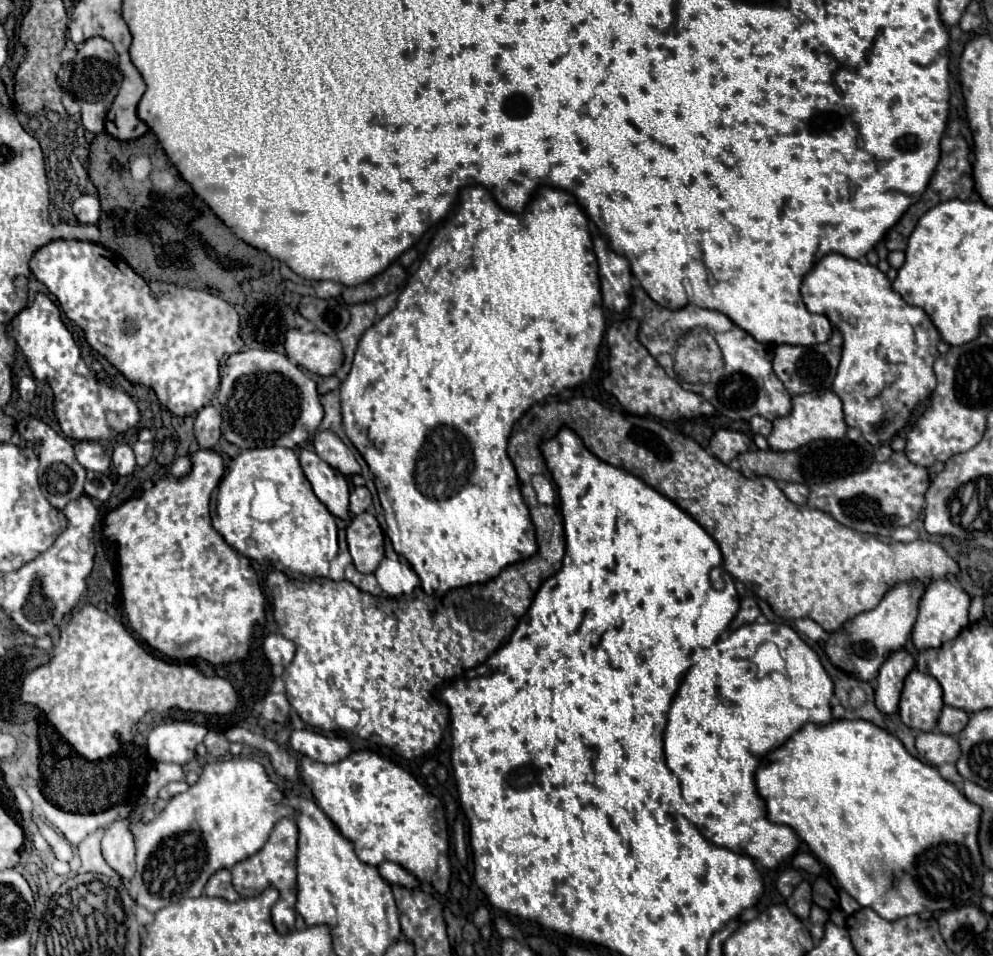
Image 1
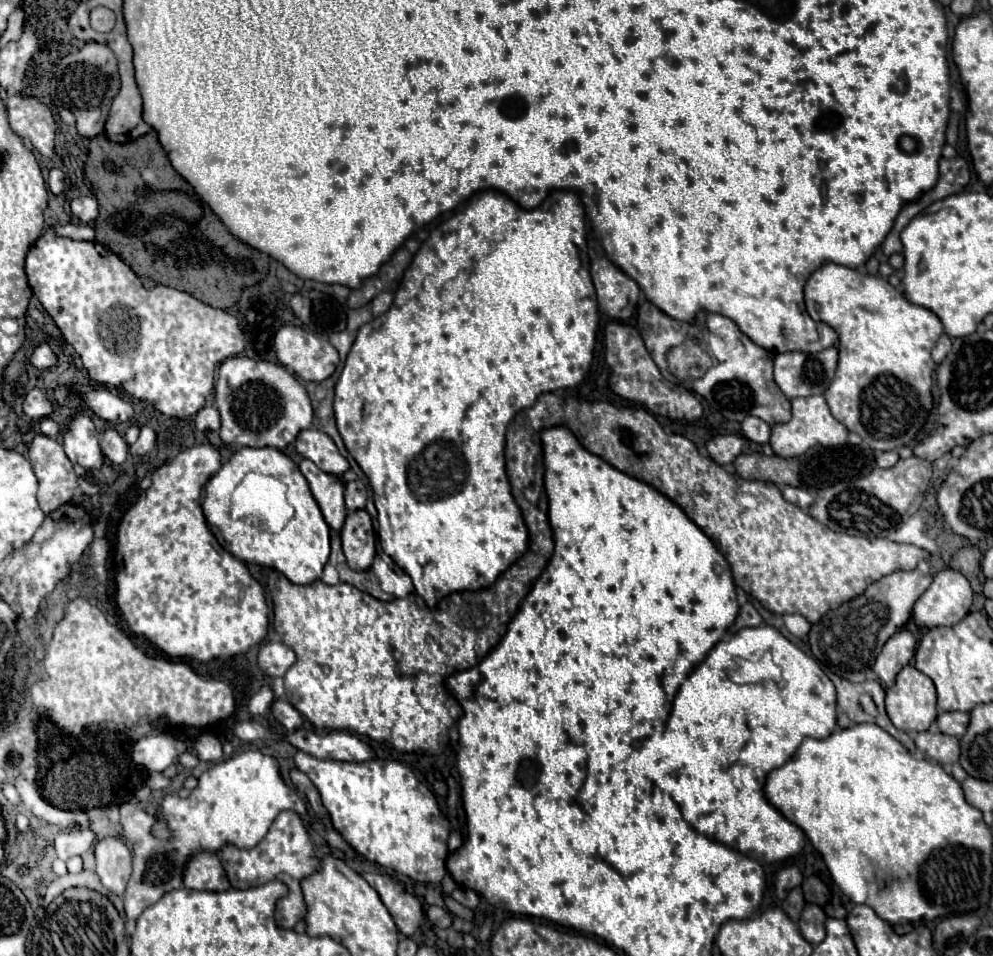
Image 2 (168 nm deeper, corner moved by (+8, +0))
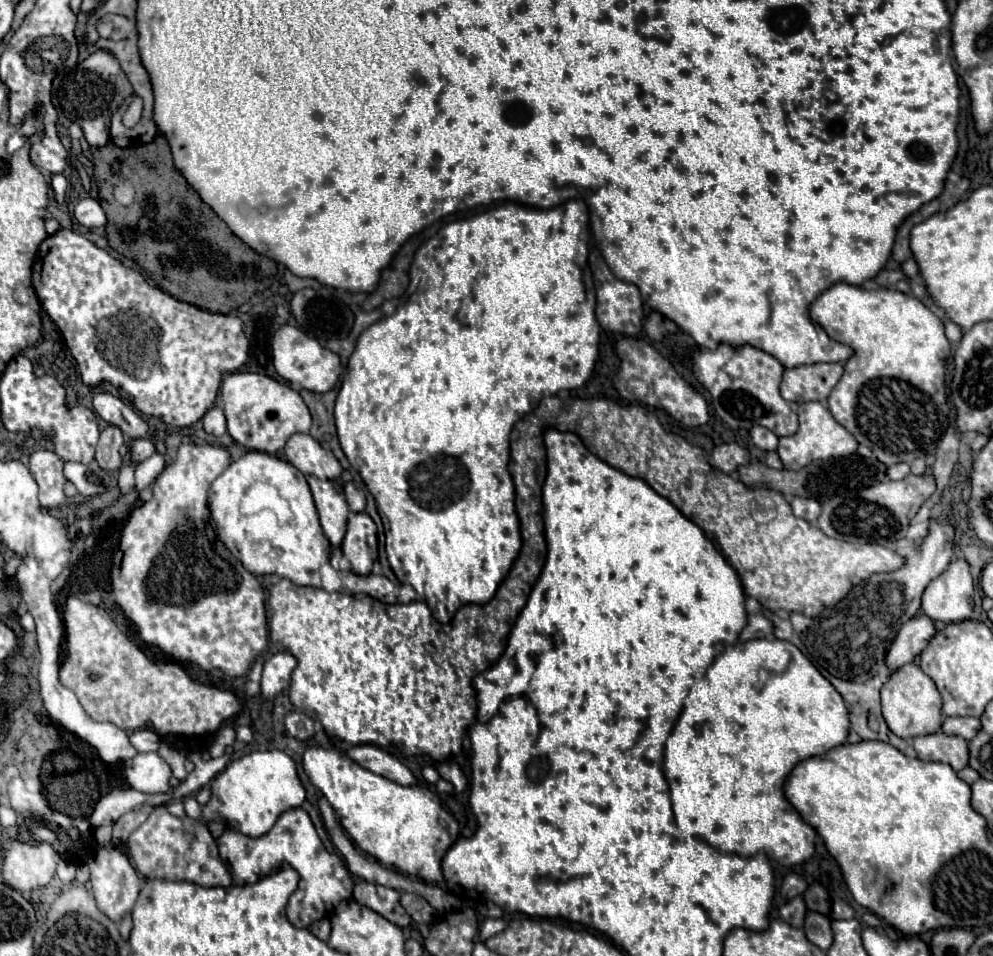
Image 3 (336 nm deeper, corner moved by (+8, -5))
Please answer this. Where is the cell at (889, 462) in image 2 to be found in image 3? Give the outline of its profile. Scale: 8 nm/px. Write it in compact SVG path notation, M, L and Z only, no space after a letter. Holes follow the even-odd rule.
M893 464L893 466L889 466L887 468L887 476L891 478L891 480L901 480L901 478L905 478L909 474L909 464Z

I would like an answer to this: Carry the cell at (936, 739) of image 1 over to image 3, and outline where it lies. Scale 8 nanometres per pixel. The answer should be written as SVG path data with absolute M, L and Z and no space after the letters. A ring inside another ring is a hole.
M935 732L929 736L917 736L913 738L913 748L919 760L945 762L955 772L967 766L969 750L967 750L967 740L963 740L961 736L947 736L943 732Z

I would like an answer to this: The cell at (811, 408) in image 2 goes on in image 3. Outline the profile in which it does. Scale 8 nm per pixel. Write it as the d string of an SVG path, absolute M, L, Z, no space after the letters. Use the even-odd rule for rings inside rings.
M805 402L799 404L799 430L793 436L785 436L779 440L777 454L783 460L783 466L787 470L801 470L813 460L827 460L827 458L839 458L849 456L857 450L857 440L847 432L841 424L835 422L829 408L821 402Z

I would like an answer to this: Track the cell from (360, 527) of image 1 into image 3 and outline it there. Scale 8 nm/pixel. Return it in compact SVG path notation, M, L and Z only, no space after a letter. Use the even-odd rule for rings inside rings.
M349 514L347 534L341 544L343 556L351 562L355 574L369 574L377 558L377 526L369 514Z

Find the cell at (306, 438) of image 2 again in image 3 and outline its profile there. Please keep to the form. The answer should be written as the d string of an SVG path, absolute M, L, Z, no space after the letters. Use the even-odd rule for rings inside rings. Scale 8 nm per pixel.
M293 434L285 444L285 456L297 470L321 480L337 480L343 474L343 466L335 454L327 452L309 434Z

